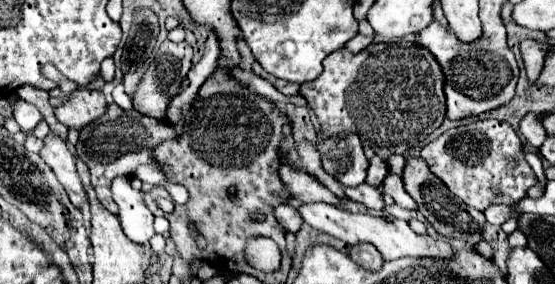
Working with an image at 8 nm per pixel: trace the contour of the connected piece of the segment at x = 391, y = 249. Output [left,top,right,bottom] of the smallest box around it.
[298,203,456,261]

